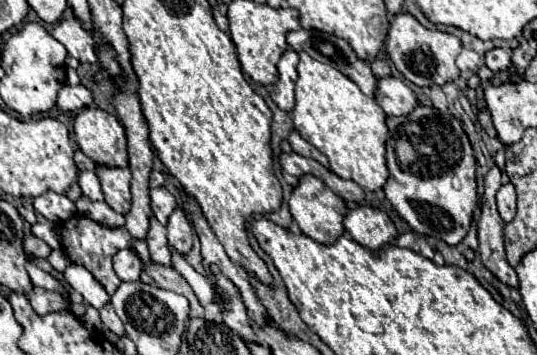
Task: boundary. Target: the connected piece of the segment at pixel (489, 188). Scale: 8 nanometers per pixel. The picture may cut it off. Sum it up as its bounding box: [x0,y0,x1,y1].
[478,165,518,287]

